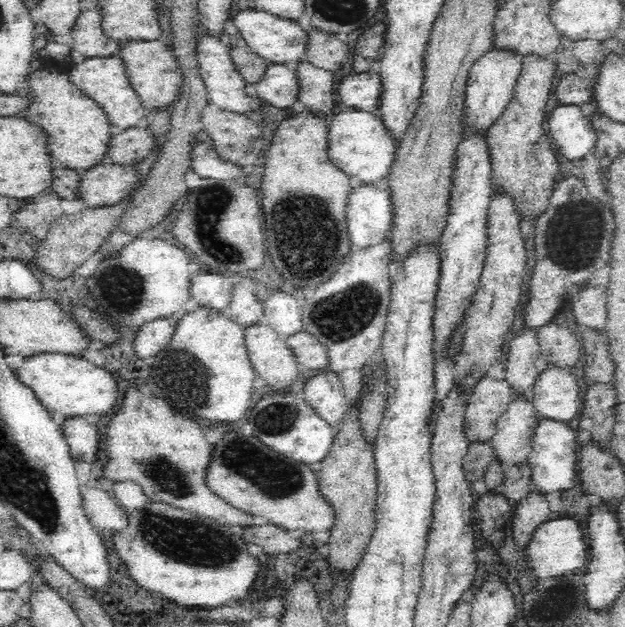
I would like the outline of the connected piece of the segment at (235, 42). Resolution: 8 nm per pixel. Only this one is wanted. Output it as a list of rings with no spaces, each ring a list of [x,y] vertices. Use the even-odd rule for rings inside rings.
[[[239,31],[230,36],[226,44],[233,57],[233,64],[237,65],[238,72],[242,73],[246,82],[257,83],[265,76],[269,62],[249,47]]]

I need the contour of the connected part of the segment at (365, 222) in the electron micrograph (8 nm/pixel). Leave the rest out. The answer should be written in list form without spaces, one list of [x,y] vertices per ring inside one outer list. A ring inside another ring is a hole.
[[[388,177],[381,183],[363,184],[352,189],[347,204],[347,225],[352,248],[378,244],[389,235],[394,213]]]

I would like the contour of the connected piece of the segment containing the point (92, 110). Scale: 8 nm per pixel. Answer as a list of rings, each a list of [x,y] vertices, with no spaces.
[[[36,70],[29,76],[27,90],[31,96],[30,106],[24,110],[26,120],[45,129],[49,136],[49,153],[54,169],[69,168],[89,171],[99,165],[108,155],[110,141],[123,129],[110,124],[109,116],[102,107],[85,92],[76,88],[69,74]]]

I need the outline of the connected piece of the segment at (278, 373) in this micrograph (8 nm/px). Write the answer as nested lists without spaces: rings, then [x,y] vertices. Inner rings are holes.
[[[269,325],[249,327],[245,329],[246,347],[256,372],[266,378],[270,388],[288,388],[300,371],[297,356]]]

